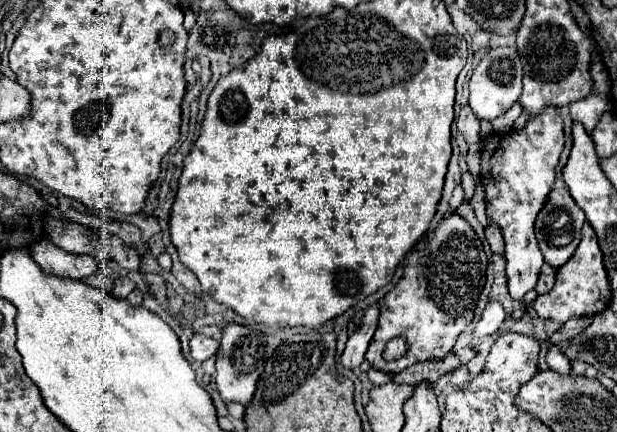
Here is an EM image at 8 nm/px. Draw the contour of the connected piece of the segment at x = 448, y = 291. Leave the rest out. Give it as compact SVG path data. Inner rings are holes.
M447 213L445 221L439 221L437 229L431 231L429 237L423 237L417 247L407 253L403 277L379 301L377 331L369 343L365 359L385 373L399 373L413 363L441 359L453 349L457 335L473 319L485 279L487 255L481 239L459 213ZM395 337L403 337L409 351L395 361L385 361L383 349Z

